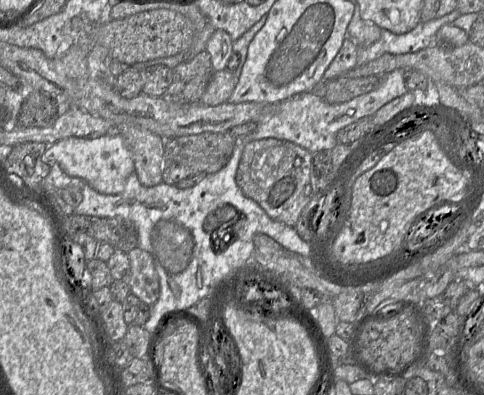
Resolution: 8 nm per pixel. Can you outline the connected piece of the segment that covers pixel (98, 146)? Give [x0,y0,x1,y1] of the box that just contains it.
[42,132,135,195]

